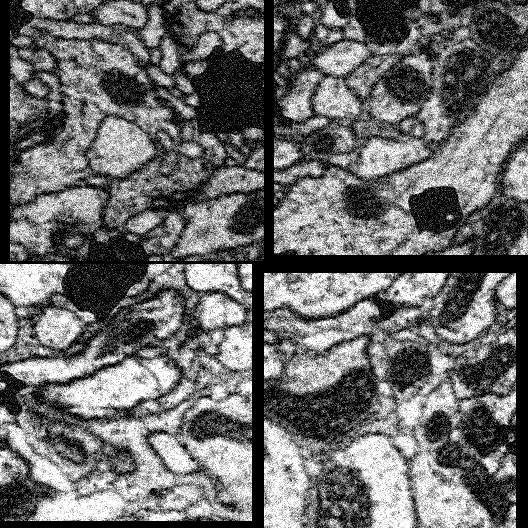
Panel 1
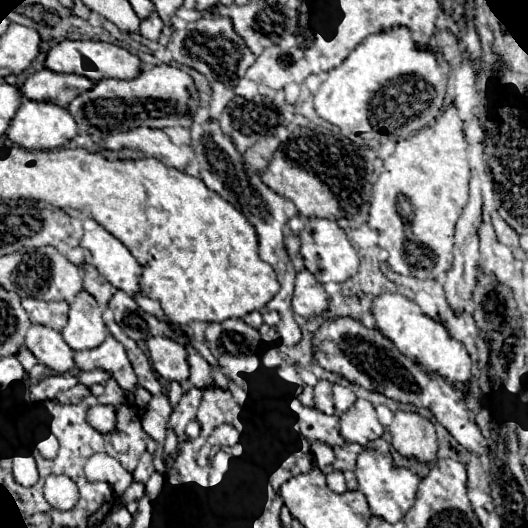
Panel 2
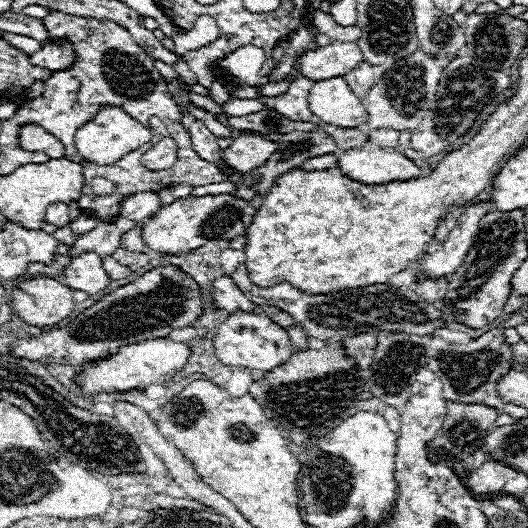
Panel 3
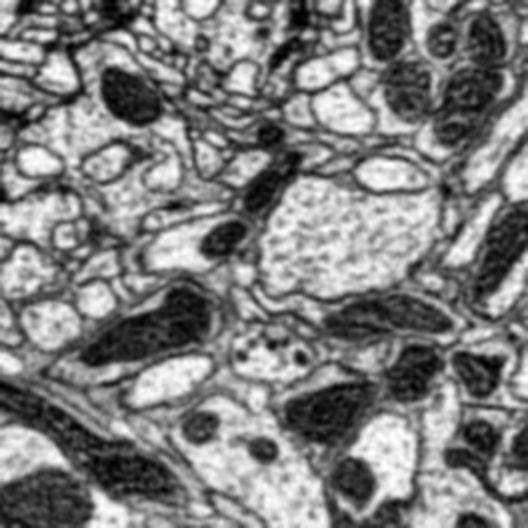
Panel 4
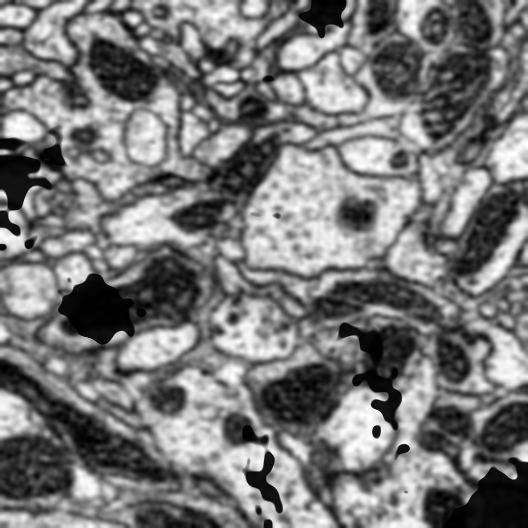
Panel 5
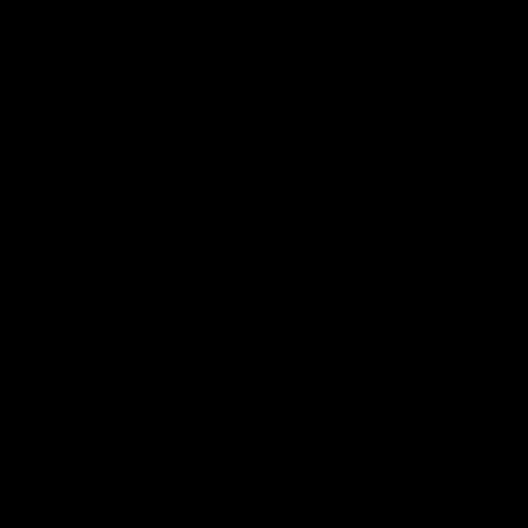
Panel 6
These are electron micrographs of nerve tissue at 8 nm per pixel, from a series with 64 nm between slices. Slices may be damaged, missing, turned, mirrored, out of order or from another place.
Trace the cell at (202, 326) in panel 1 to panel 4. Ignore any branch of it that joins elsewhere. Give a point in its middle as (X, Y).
(246, 309)

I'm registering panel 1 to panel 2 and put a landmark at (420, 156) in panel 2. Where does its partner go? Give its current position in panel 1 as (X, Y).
(287, 492)

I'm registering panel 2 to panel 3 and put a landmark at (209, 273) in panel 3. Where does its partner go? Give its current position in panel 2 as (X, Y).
(294, 324)

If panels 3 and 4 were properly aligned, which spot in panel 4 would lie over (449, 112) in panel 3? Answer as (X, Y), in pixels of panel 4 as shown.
(450, 113)

